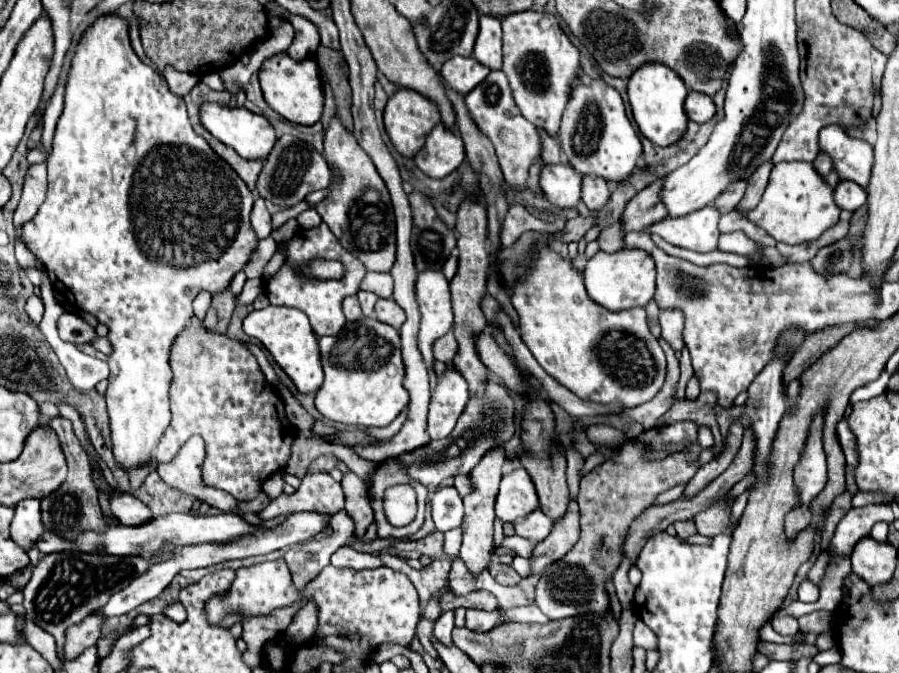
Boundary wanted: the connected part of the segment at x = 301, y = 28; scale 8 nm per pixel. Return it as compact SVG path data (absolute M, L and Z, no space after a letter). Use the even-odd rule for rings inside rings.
M270 5L270 7L266 7L266 10L269 16L284 17L292 23L296 35L294 35L292 45L290 45L288 51L286 51L292 59L312 57L312 55L316 53L316 49L318 49L318 45L320 45L320 33L318 33L318 27L316 27L312 21L308 21L308 19L304 19L304 17L300 17L300 15L290 15L290 13L288 13L286 9L282 9L280 5Z

